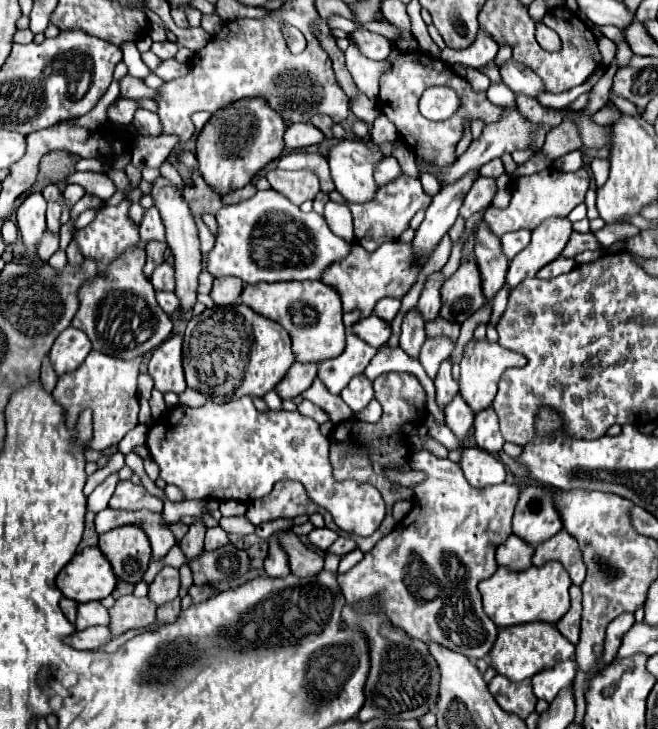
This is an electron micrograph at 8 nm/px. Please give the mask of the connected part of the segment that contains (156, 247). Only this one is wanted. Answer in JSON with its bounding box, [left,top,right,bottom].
[145,242,167,276]

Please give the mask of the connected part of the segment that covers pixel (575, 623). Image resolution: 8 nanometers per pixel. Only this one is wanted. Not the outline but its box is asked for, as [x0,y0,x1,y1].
[557,586,581,644]

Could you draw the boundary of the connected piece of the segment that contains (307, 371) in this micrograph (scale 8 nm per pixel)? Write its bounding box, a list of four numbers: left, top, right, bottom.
[275,362,317,402]

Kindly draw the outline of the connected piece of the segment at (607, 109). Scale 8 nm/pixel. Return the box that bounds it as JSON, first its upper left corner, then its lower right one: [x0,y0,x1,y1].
[591,106,619,126]

